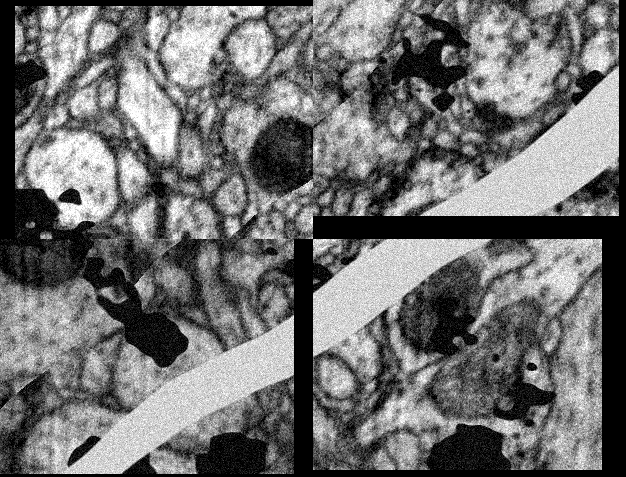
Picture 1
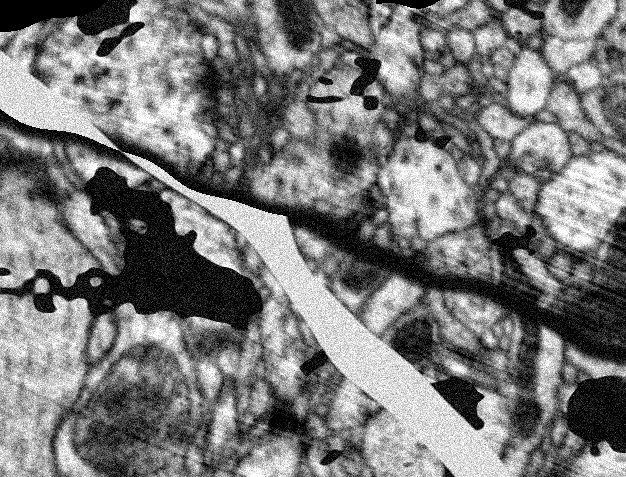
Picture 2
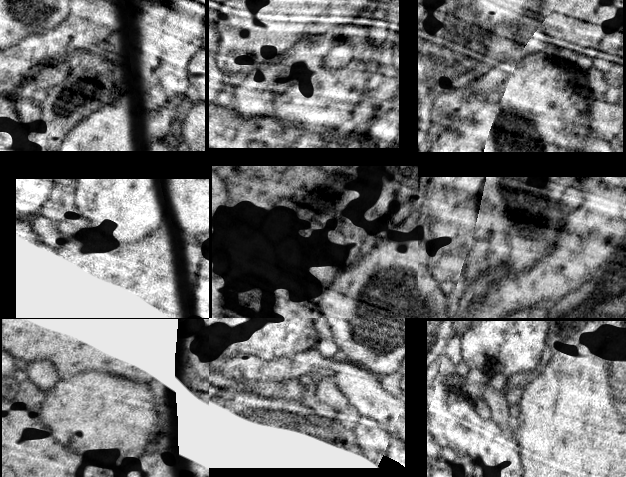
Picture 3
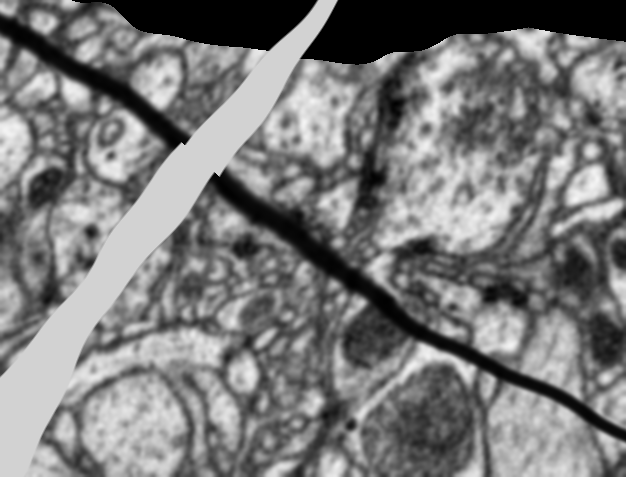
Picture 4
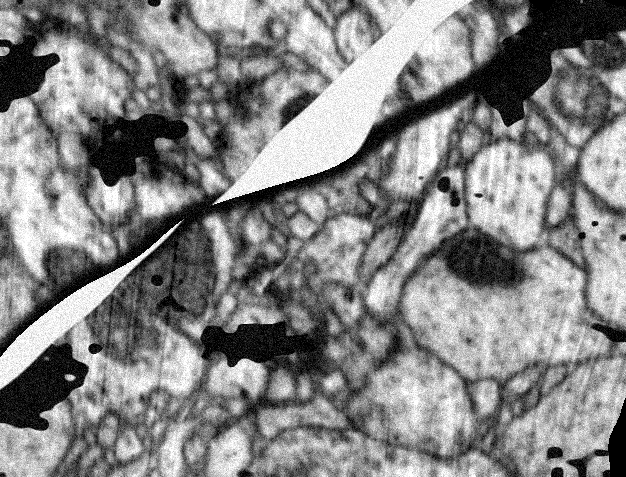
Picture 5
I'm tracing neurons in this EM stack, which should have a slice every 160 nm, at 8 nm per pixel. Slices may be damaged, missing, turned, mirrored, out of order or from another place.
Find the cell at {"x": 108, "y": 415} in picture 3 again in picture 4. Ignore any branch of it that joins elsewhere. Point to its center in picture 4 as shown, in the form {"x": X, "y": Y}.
{"x": 136, "y": 432}

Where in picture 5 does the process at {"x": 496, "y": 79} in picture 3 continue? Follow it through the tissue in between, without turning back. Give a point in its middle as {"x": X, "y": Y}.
{"x": 1, "y": 28}

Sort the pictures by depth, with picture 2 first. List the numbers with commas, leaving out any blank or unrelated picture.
2, 4, 1, 5, 3

